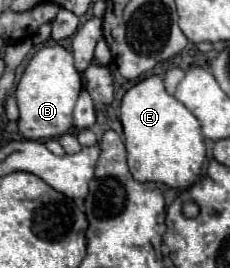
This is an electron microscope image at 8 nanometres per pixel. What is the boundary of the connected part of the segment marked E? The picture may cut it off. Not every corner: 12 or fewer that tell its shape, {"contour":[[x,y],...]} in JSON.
{"contour":[[151,75],[121,123],[137,181],[187,189],[205,161],[199,119]]}

